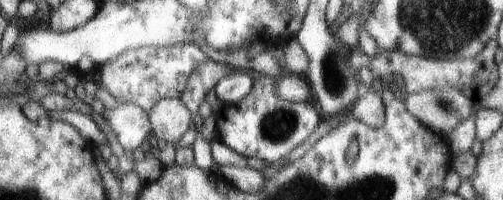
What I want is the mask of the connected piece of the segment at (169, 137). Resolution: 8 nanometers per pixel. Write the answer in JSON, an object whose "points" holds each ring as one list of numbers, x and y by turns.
{"points":[[160,99,150,111,152,133,157,139,164,139,166,143,175,144,181,141,186,131,190,130,190,111,185,102,180,99]]}

